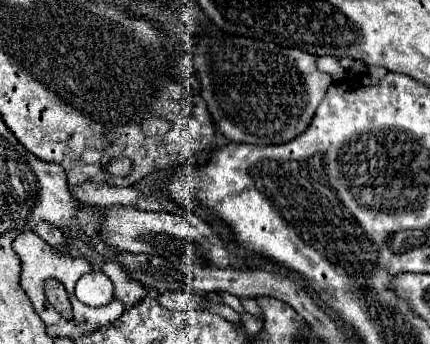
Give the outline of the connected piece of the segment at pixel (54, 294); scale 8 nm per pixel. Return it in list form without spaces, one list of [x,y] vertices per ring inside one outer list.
[[[48,280],[46,286],[44,286],[44,292],[46,292],[48,302],[56,308],[56,312],[60,312],[62,318],[72,320],[72,306],[70,306],[66,288],[58,280]]]

